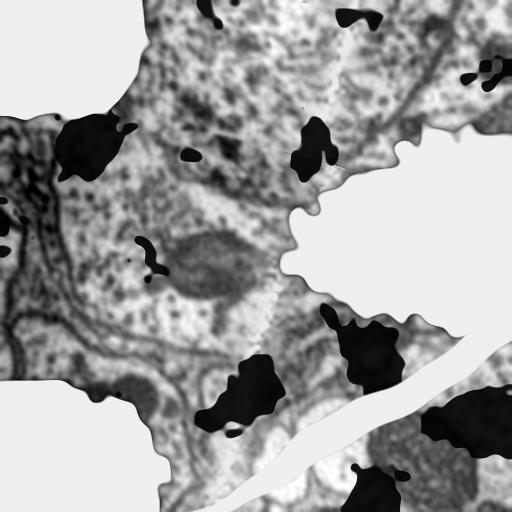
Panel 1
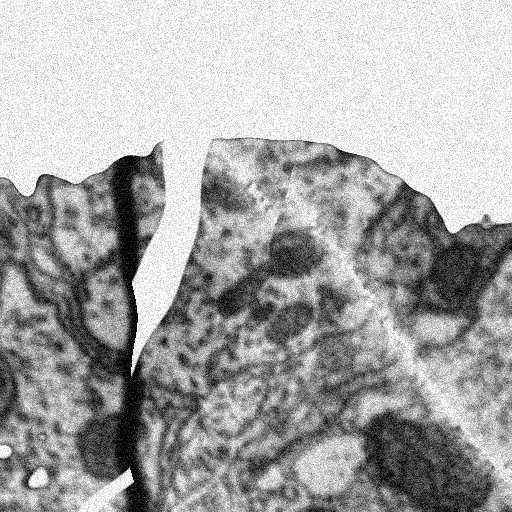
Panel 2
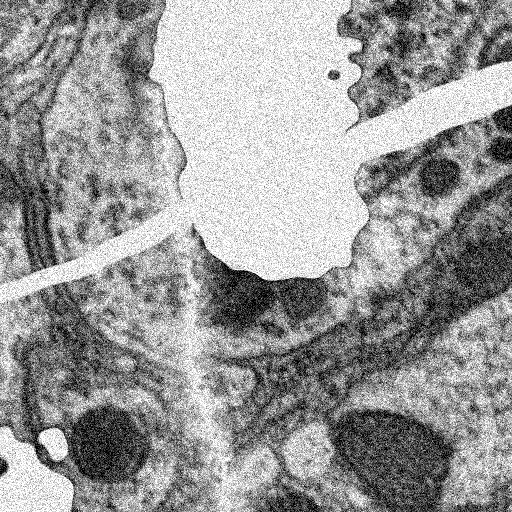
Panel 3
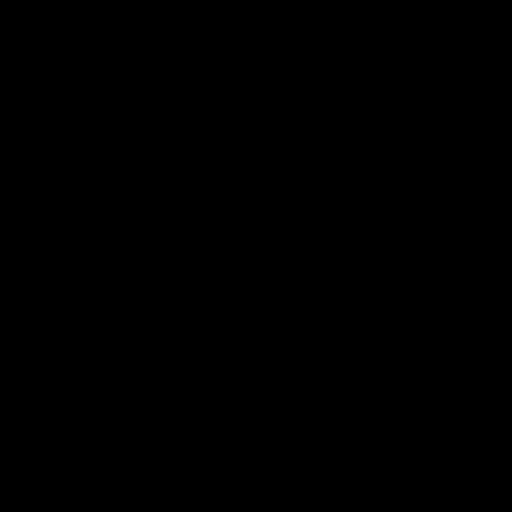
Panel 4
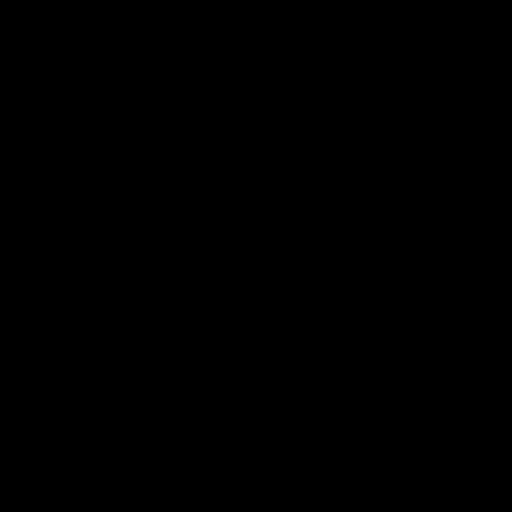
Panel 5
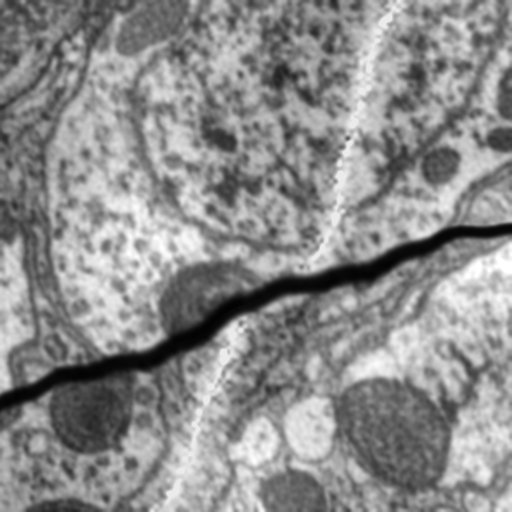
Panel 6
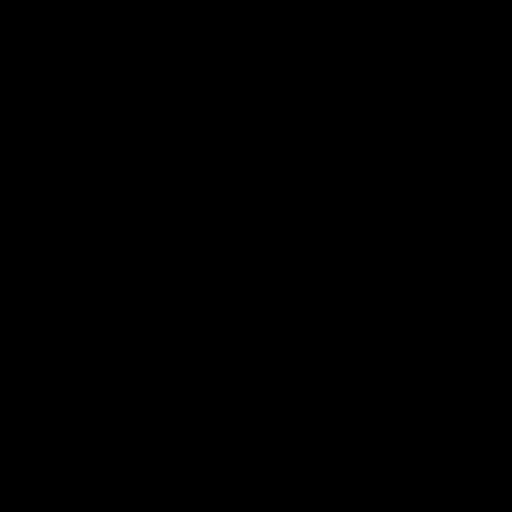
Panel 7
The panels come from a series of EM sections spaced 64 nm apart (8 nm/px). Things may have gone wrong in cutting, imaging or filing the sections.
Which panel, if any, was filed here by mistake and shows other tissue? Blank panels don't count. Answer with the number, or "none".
none

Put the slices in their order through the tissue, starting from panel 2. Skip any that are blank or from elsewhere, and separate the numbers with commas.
2, 1, 6, 3

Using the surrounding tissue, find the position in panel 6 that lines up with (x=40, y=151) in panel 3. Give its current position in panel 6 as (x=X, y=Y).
(x=42, y=179)

